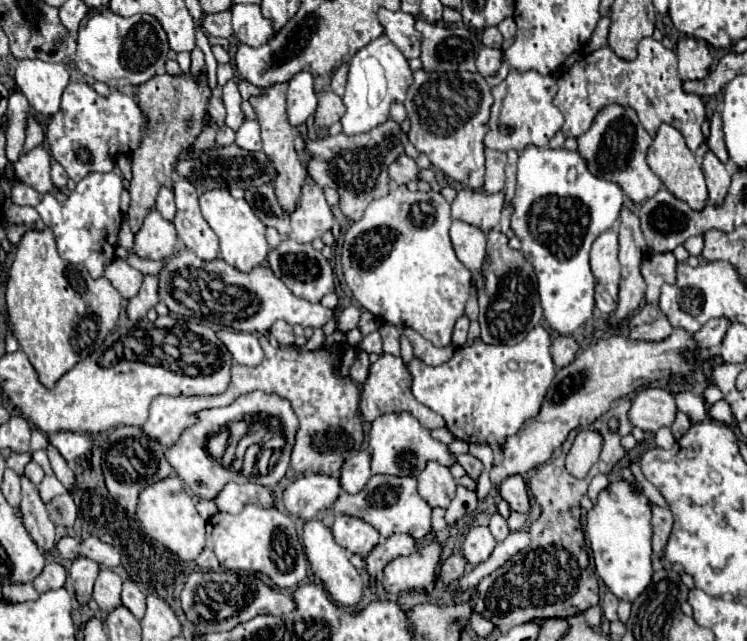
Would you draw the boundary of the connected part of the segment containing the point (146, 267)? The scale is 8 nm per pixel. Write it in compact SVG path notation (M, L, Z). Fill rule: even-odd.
M129 262L133 268L137 268L139 272L143 272L143 274L153 274L153 276L157 276L161 270L163 270L163 262Z

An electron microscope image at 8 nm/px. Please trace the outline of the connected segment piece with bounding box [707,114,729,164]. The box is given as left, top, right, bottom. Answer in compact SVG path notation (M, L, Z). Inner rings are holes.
M713 114L713 118L711 118L711 136L707 138L707 144L709 144L711 152L713 152L723 164L729 162L729 154L727 154L727 148L725 148L723 128L721 128L721 116L719 116L719 114Z

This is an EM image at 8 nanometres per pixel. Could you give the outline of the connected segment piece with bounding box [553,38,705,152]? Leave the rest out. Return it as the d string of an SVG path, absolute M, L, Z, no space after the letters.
M643 38L639 42L639 56L631 62L619 58L609 46L599 48L589 56L577 60L563 76L559 76L557 86L559 90L553 104L565 116L565 124L561 128L565 138L579 138L589 130L593 118L601 108L619 104L633 108L651 136L655 136L657 128L665 122L685 136L691 152L695 152L705 142L705 136L701 132L701 124L705 122L705 104L699 96L683 92L681 78L677 76L675 52L667 50L653 38Z

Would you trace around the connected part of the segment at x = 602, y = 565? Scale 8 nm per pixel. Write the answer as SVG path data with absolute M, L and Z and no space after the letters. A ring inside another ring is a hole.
M625 480L613 482L599 494L595 508L587 514L587 532L595 568L605 586L625 602L633 602L651 582L651 508L643 492L635 492Z

